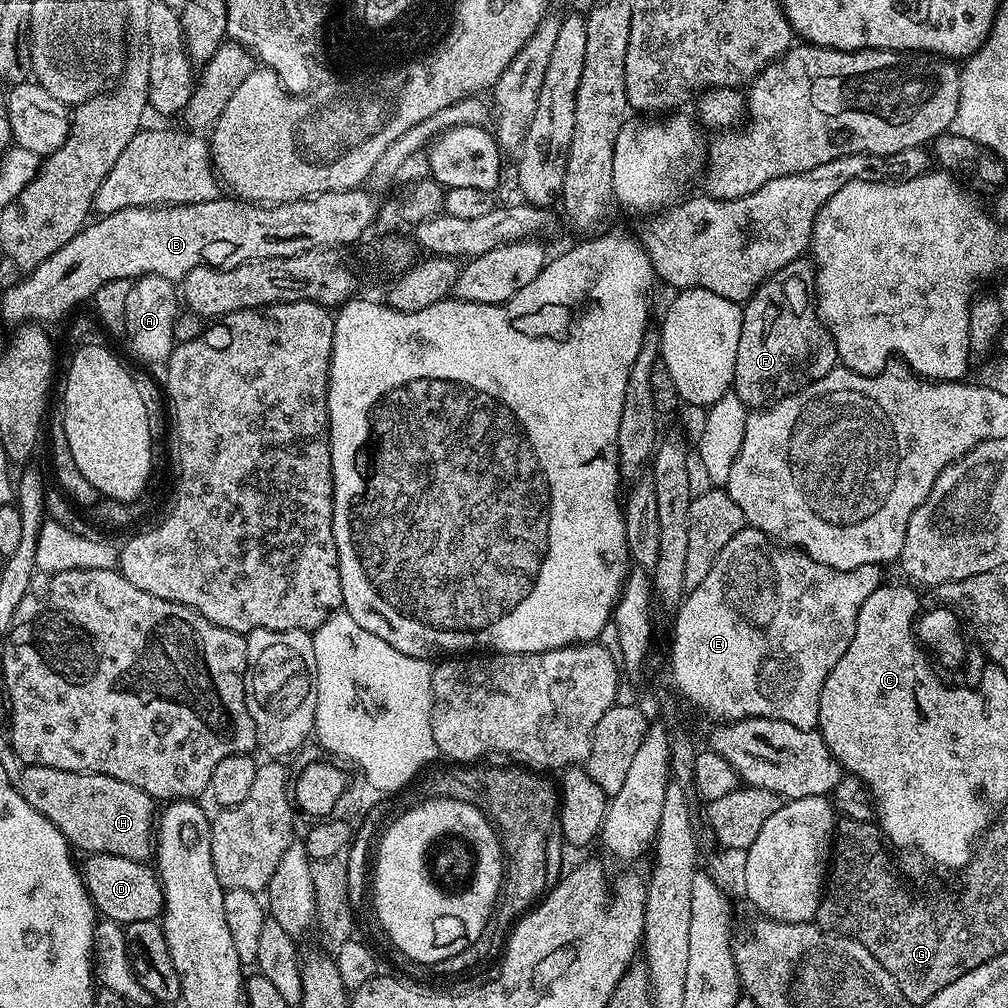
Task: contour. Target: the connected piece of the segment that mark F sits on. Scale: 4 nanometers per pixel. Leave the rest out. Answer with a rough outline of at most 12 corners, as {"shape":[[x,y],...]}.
{"shape":[[813,265],[743,305],[731,391],[748,410],[837,367]]}

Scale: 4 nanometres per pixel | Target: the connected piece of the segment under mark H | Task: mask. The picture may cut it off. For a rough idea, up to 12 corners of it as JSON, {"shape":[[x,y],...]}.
{"shape":[[21,767],[22,798],[84,854],[148,862],[158,804],[106,774]]}

